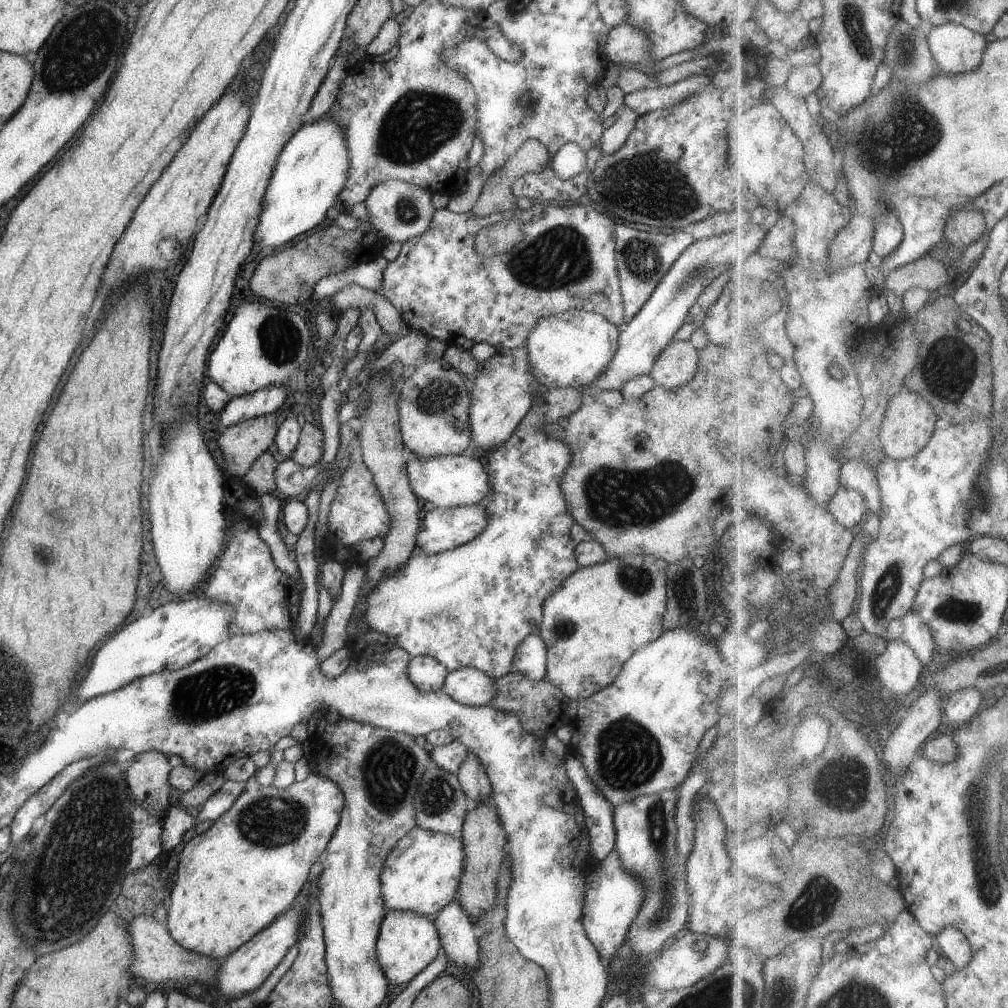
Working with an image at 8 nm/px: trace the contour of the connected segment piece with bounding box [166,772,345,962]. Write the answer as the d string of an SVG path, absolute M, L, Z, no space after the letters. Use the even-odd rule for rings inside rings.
M311 772L305 780L294 781L292 785L285 789L275 787L274 785L265 787L260 785L256 779L254 780L254 776L253 778L250 777L240 796L235 798L234 804L231 804L231 807L226 812L223 812L222 816L219 816L214 821L214 824L212 824L212 827L206 830L206 832L192 838L178 855L178 866L174 873L175 879L166 904L168 913L166 924L173 939L188 950L199 952L221 962L243 944L246 944L253 936L256 936L258 932L265 926L268 926L276 917L280 916L280 912L286 912L290 908L290 903L294 902L294 898L302 892L304 884L310 880L313 870L317 868L319 858L325 852L325 848L339 823L344 801L342 789L338 788L330 779L318 775L316 772Z

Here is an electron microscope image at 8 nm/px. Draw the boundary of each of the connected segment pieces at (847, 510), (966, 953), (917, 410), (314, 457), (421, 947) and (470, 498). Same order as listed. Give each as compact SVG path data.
M842 486L836 498L830 502L828 510L847 528L854 528L866 521L870 514L869 501L866 496L850 486Z
M947 925L940 932L937 940L944 955L950 958L957 969L968 968L974 962L974 948L970 938L962 930L953 925Z
M905 389L893 398L887 412L887 418L882 428L882 448L887 455L898 460L916 457L926 446L930 445L936 434L939 416L937 409L922 394Z
M302 423L298 446L290 459L302 467L312 467L323 458L324 436L322 430L309 423Z
M390 911L384 915L377 940L377 959L389 984L410 982L440 954L442 945L433 919L412 911Z
M410 453L406 462L410 488L416 497L431 502L435 507L454 508L485 503L491 496L490 476L484 472L480 460L462 455L420 458Z

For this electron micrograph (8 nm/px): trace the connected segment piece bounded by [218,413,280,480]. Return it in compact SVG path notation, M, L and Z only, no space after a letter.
M272 413L222 430L218 449L226 463L224 474L241 480L250 466L274 444L278 426L276 414Z

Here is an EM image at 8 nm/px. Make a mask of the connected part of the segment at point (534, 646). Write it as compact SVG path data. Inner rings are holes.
M538 633L522 640L514 654L513 671L524 674L531 680L545 679L547 672L547 649Z

